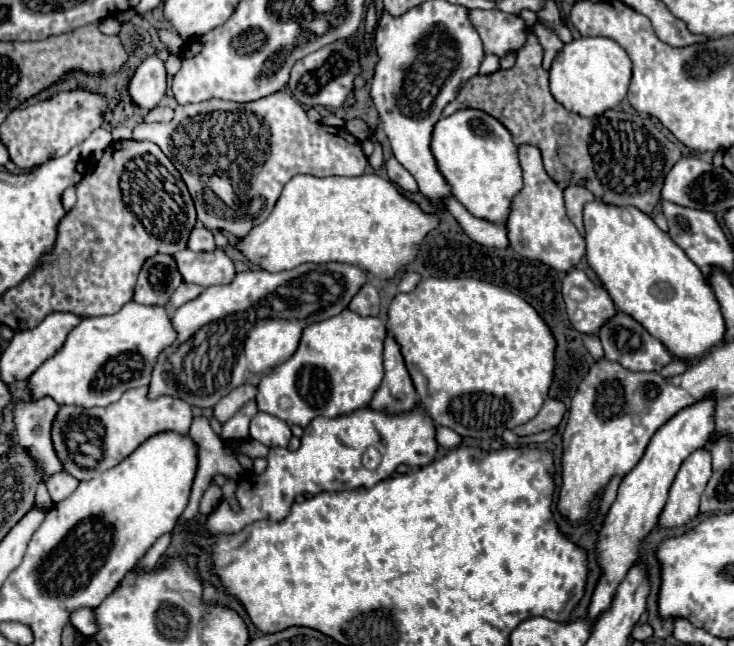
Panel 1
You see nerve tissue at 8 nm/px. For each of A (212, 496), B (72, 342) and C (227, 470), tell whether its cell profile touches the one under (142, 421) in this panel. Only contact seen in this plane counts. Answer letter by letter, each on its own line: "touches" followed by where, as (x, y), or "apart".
A: apart
B: touches (107, 405)
C: touches (190, 425)

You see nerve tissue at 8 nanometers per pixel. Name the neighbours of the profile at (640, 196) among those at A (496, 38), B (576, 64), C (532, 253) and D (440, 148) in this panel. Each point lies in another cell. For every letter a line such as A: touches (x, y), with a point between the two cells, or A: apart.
A: touches (523, 43)
B: touches (568, 109)
C: touches (542, 163)
D: touches (490, 115)

